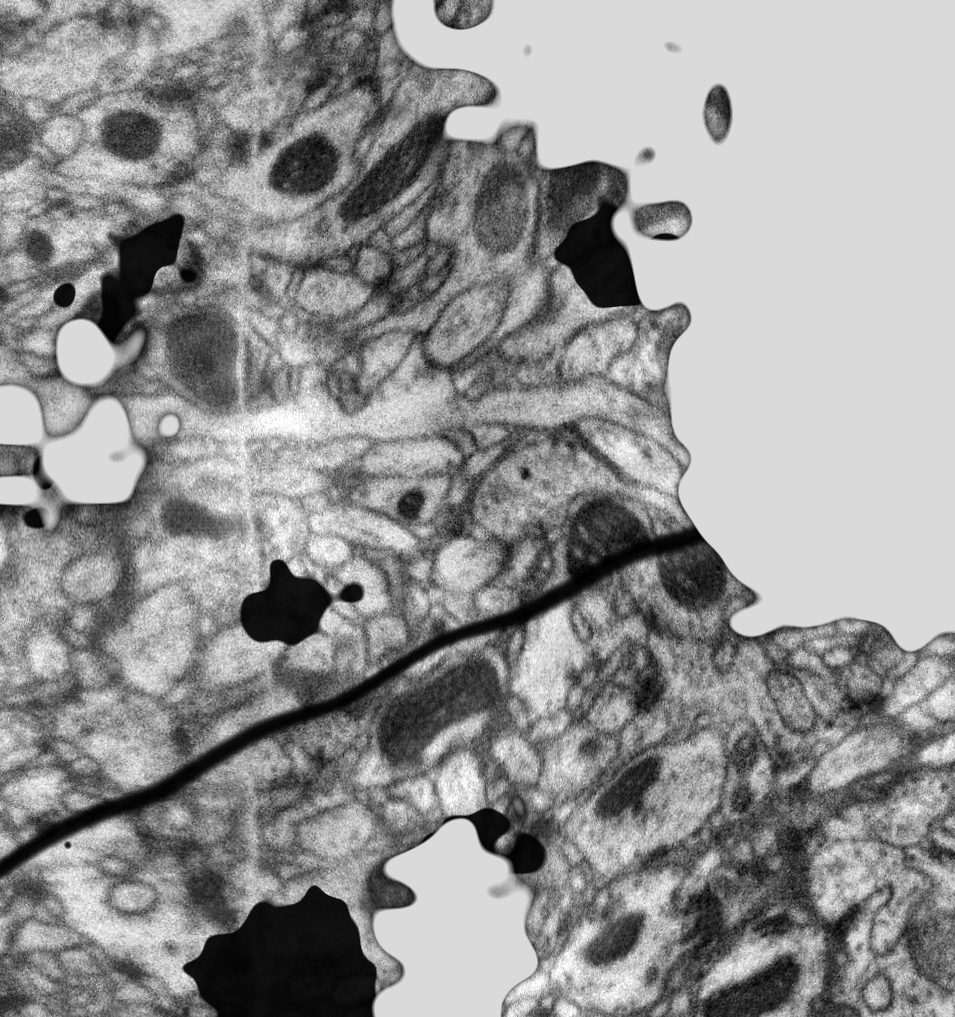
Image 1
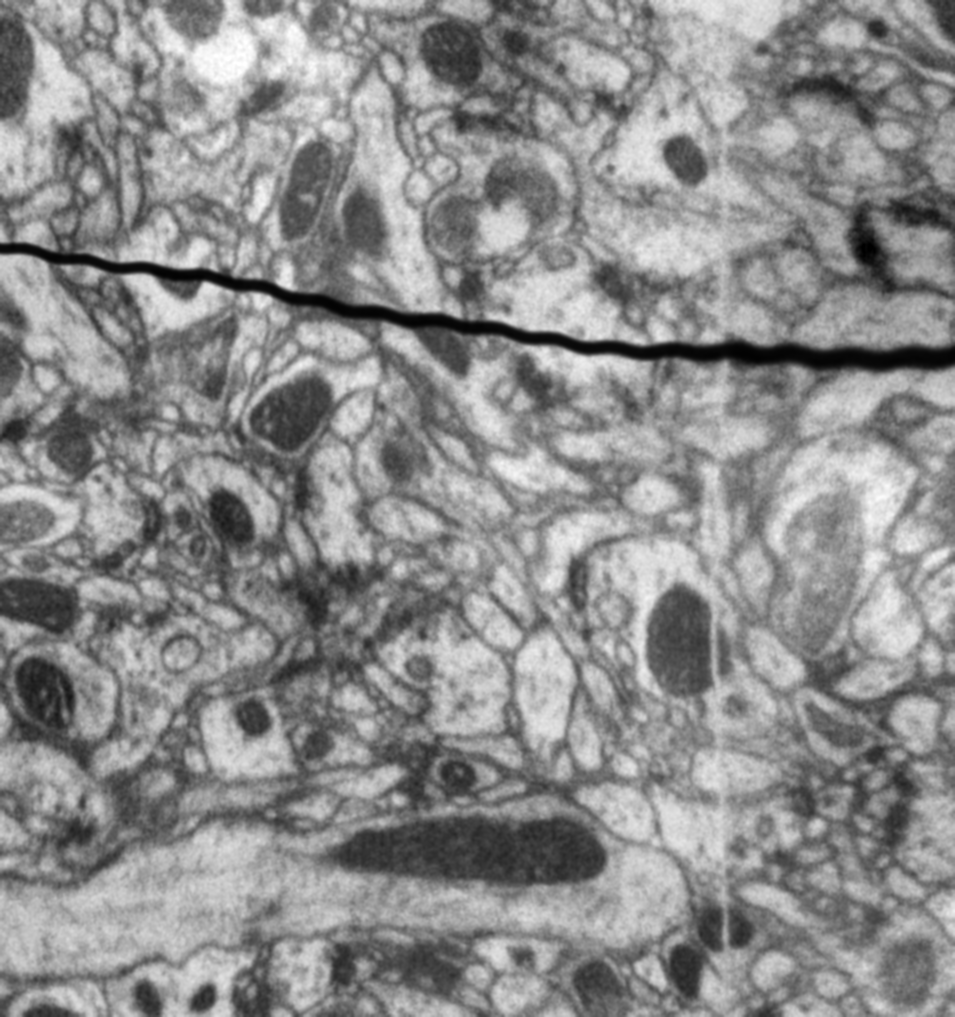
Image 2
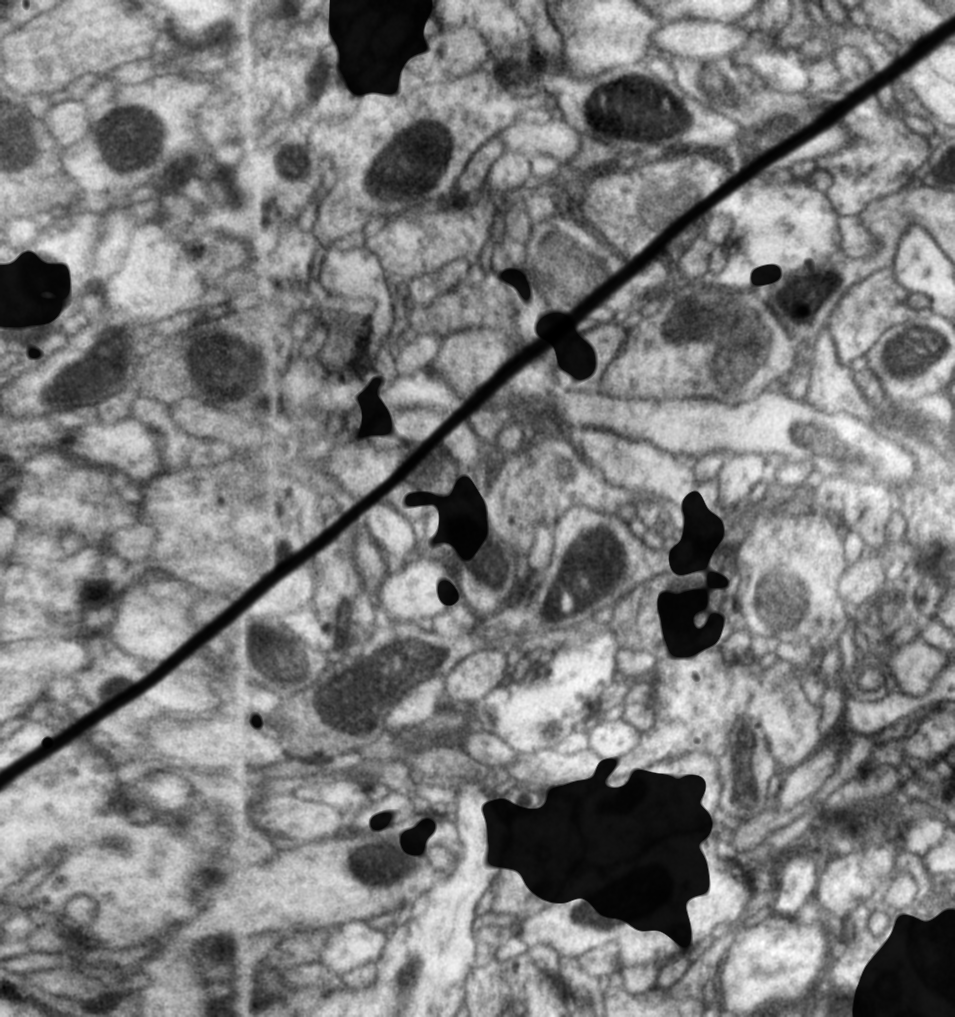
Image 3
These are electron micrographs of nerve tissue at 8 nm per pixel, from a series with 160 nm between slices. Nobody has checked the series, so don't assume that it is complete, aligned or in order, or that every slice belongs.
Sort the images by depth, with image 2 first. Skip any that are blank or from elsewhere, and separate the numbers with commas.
2, 1, 3

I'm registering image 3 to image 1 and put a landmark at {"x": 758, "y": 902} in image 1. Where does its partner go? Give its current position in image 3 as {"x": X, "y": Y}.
{"x": 778, "y": 886}

